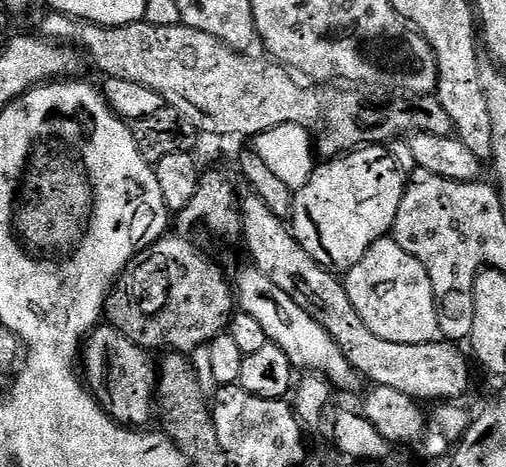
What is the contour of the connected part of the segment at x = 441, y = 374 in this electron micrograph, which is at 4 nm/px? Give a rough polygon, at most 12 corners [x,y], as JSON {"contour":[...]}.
{"contour":[[252,191],[252,264],[339,343],[374,386],[453,403],[474,366],[444,339],[379,339],[342,278],[303,251]]}

